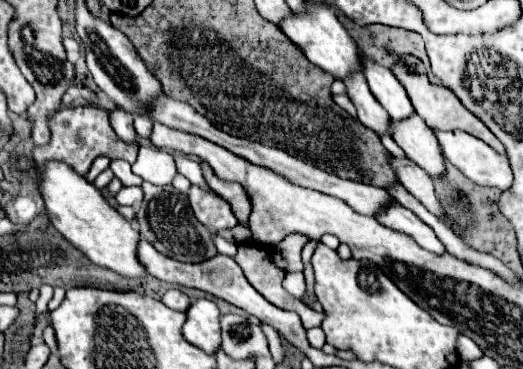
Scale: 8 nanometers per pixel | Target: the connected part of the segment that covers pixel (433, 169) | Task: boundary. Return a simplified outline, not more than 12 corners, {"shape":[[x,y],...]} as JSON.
{"shape":[[418,115],[392,139],[430,177],[448,181],[440,143]]}

